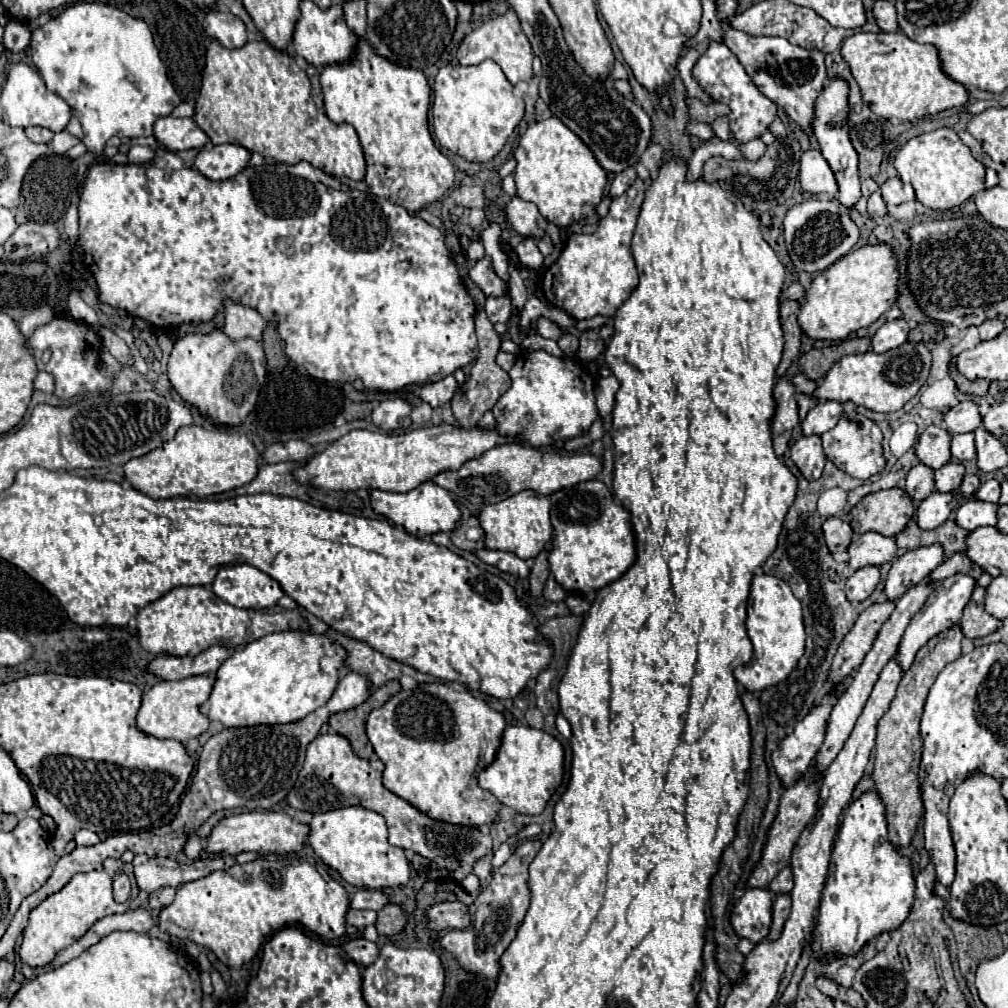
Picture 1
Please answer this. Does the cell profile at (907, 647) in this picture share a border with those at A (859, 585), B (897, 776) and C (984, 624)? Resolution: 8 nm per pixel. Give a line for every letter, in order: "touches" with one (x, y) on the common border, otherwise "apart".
A: apart
B: touches (927, 642)
C: touches (965, 605)

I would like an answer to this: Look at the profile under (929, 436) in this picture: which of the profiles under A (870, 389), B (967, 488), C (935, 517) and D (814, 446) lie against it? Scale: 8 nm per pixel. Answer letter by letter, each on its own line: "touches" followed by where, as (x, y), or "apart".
A: apart
B: apart
C: apart
D: apart

